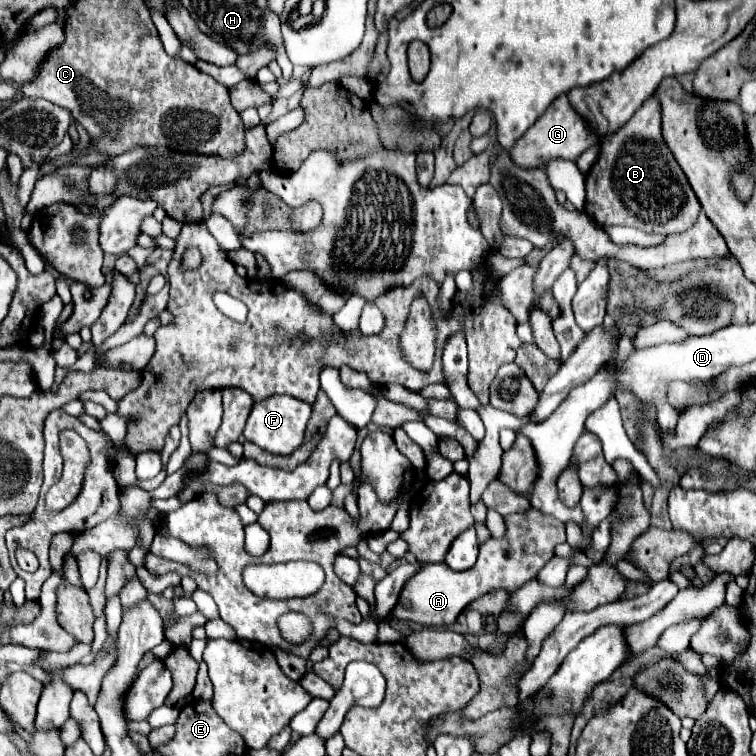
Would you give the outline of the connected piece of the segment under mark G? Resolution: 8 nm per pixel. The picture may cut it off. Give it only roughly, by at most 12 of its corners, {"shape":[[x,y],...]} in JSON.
{"shape":[[563,94],[507,152],[519,168],[577,160],[599,138]]}

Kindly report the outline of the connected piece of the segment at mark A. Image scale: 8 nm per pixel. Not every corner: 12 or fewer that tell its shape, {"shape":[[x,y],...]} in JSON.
{"shape":[[533,508],[505,518],[473,568],[423,564],[393,618],[453,624],[495,588],[515,590],[565,542]]}

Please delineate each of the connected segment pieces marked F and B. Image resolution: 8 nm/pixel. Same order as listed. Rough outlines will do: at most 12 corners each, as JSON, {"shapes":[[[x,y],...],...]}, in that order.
{"shapes":[[[287,394],[253,404],[243,436],[271,454],[301,446],[311,406]],[[643,102],[601,140],[585,214],[647,234],[689,230],[701,204]]]}

